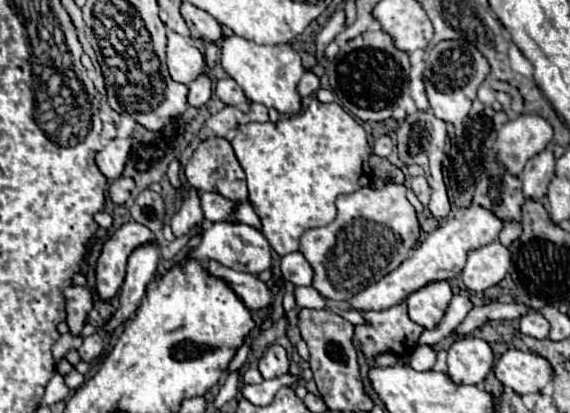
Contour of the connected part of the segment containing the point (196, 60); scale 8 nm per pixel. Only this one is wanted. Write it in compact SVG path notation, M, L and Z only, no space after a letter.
M168 32L168 70L174 82L190 84L204 70L204 54L190 38Z

